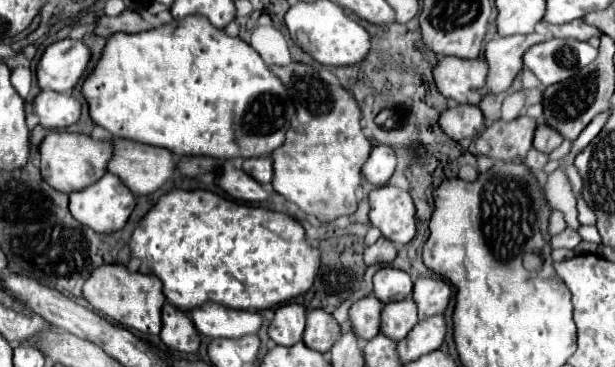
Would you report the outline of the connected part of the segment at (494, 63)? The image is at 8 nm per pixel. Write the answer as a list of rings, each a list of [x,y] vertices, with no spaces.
[[[533,32],[527,36],[493,38],[491,42],[487,42],[485,46],[485,62],[489,64],[487,94],[505,92],[511,86],[511,80],[521,72],[525,50],[543,40],[547,38]]]

